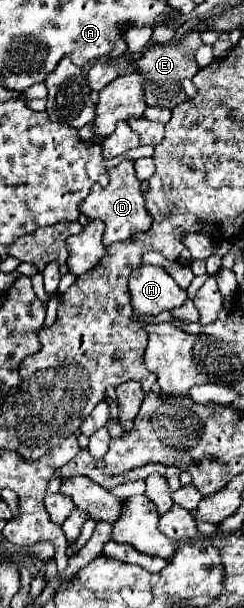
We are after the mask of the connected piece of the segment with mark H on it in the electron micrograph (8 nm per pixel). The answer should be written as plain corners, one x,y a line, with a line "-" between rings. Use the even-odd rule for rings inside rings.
141,265
129,279
131,307
145,315
157,315
165,309
181,307
187,293
161,267

